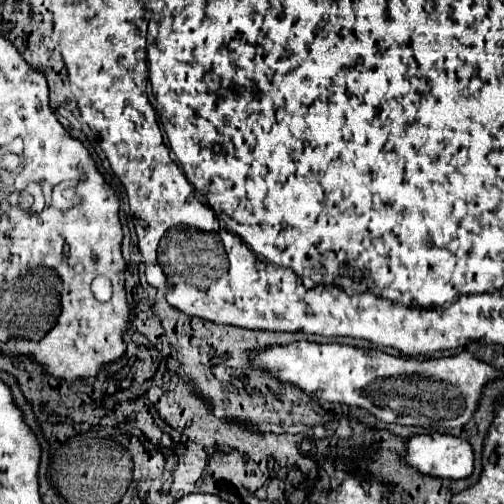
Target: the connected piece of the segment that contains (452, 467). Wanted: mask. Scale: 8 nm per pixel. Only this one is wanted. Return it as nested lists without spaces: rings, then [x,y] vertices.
[[[413,435],[407,439],[401,459],[421,475],[431,477],[465,479],[473,471],[471,445],[453,435]]]

